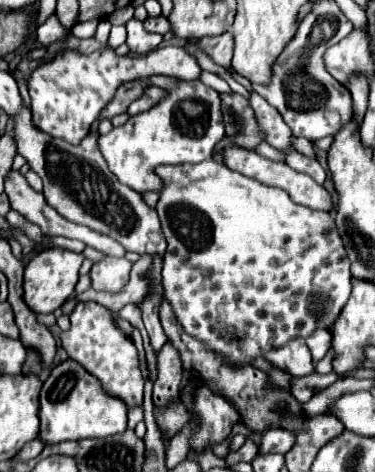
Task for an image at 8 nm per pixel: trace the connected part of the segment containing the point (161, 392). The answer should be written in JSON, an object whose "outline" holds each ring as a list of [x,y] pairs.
{"outline":[[[168,342],[158,354],[158,378],[154,382],[154,404],[162,406],[172,400],[180,400],[180,380],[184,374],[180,352]]]}

